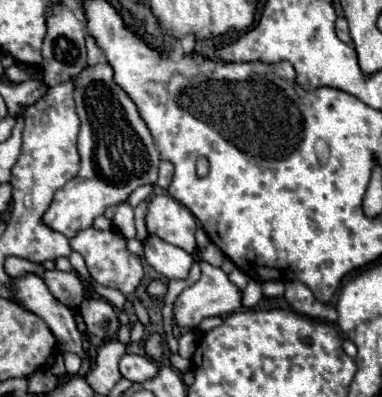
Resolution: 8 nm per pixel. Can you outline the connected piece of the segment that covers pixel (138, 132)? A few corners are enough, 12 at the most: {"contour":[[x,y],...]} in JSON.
{"contour":[[106,62],[74,80],[76,178],[44,222],[72,238],[156,184],[160,152]]}

